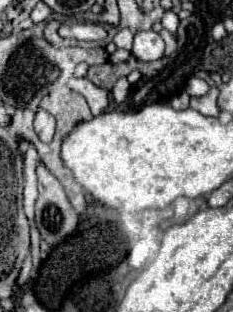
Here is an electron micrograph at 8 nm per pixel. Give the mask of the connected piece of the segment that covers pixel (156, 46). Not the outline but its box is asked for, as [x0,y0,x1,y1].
[133,30,165,62]

